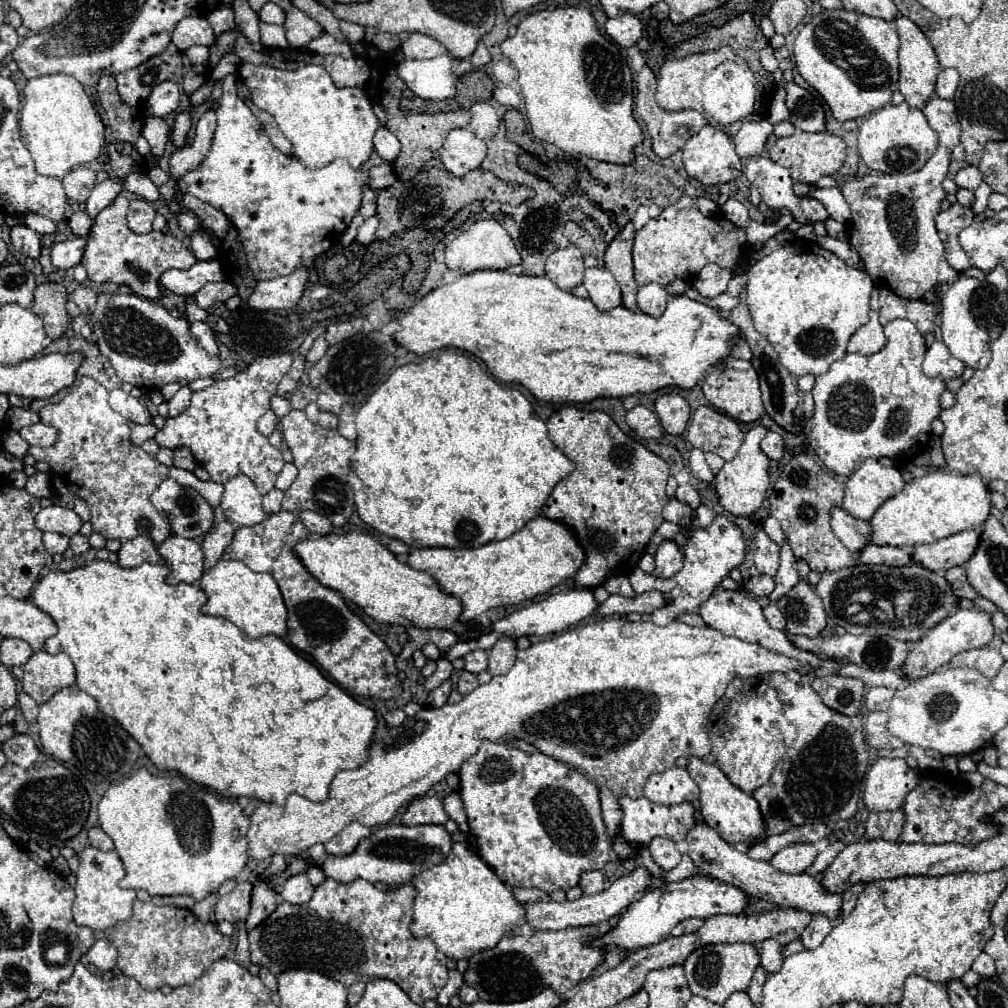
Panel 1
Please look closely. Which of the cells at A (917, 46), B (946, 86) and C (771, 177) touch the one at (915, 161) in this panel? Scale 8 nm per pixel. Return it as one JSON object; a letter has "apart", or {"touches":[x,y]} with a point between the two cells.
{"A":{"touches":[912,106]},"B":"apart","C":"apart"}

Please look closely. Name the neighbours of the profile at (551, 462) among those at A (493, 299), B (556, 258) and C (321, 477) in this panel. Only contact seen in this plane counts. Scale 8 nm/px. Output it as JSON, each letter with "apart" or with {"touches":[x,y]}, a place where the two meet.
{"A":{"touches":[476,358]},"B":"apart","C":{"touches":[348,474]}}

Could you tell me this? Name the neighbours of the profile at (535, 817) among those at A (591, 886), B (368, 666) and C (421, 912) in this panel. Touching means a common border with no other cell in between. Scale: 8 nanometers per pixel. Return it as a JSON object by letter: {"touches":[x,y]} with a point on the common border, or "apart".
{"A":{"touches":[587,871]},"B":"apart","C":{"touches":[493,871]}}

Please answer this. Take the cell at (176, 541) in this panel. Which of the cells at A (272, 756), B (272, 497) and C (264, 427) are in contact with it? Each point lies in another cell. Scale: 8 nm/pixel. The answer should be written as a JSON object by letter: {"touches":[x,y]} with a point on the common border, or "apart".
{"A":{"touches":[176,583]},"B":"apart","C":"apart"}

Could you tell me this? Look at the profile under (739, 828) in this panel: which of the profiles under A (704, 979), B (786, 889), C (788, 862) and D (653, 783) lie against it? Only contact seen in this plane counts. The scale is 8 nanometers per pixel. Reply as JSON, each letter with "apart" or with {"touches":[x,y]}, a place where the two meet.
{"A":"apart","B":{"touches":[719,835]},"C":"apart","D":{"touches":[693,781]}}

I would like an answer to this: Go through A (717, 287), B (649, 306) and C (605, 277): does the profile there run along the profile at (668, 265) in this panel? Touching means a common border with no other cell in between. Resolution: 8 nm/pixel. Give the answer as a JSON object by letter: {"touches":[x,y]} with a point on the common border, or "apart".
{"A":{"touches":[710,263]},"B":{"touches":[652,282]},"C":"apart"}

